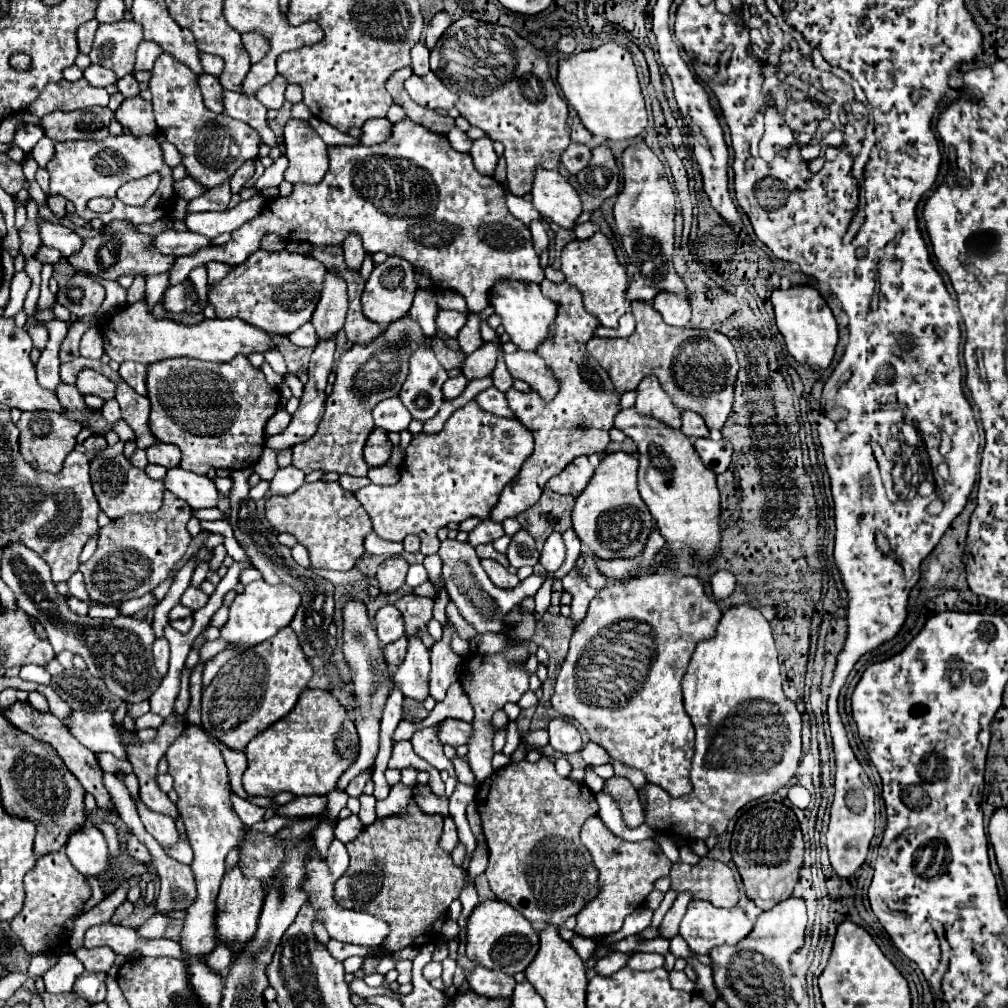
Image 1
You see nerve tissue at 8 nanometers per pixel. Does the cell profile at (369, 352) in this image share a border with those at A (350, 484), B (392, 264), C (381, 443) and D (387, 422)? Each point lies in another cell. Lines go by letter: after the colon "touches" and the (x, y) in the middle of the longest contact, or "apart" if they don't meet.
A: touches (352, 475)
B: touches (396, 319)
C: touches (364, 447)
D: touches (376, 405)

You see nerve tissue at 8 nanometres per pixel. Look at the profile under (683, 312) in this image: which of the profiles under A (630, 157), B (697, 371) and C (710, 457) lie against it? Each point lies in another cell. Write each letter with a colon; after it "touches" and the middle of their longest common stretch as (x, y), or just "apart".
A: touches (668, 292)
B: touches (664, 321)
C: apart

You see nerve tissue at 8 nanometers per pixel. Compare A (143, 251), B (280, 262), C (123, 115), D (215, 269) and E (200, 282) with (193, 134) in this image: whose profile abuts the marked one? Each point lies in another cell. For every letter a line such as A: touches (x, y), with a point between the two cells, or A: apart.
A: apart
B: apart
C: touches (154, 117)
D: apart
E: apart

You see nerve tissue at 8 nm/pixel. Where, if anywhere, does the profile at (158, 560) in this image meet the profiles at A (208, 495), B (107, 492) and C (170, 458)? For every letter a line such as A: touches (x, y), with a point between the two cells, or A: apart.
A: touches (180, 497)
B: touches (142, 513)
C: apart

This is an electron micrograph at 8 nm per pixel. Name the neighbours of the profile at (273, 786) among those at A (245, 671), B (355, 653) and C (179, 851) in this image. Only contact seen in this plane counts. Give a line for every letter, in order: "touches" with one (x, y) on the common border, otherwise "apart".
A: touches (276, 721)
B: touches (356, 753)
C: apart

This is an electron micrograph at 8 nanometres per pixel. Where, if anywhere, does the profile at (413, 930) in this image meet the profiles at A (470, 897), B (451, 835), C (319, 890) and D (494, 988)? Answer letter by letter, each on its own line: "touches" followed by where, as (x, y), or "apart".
A: touches (463, 886)
B: touches (440, 837)
C: touches (381, 919)
D: apart

